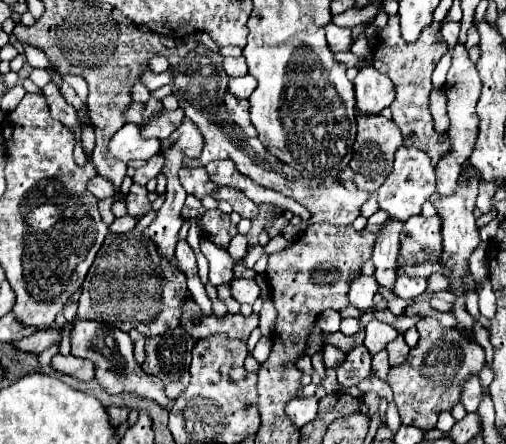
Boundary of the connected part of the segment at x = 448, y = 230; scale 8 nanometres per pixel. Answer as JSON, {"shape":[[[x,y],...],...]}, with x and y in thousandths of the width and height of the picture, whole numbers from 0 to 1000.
{"shape":[[[927,360],[911,369],[911,396],[907,396],[907,405],[903,405],[903,428],[899,428],[899,437],[891,437],[891,441],[872,441],[872,437],[860,432],[860,437],[848,446],[848,455],[860,464],[872,500],[875,500],[875,514],[872,514],[872,532],[875,532],[875,577],[872,577],[872,586],[879,590],[879,599],[891,604],[891,622],[887,622],[887,626],[891,626],[891,649],[899,653],[895,662],[903,667],[903,680],[899,680],[899,689],[895,689],[895,712],[899,712],[903,725],[911,730],[907,748],[911,748],[911,752],[923,752],[927,761],[931,761],[931,752],[927,752],[923,739],[935,734],[939,721],[935,721],[935,712],[919,698],[919,653],[915,653],[915,640],[911,640],[911,622],[915,622],[915,613],[919,613],[923,599],[927,599],[927,577],[935,572],[935,563],[939,563],[939,559],[947,554],[947,545],[951,545],[947,523],[943,523],[943,514],[939,514],[939,486],[935,486],[939,446],[943,446],[943,401],[939,401],[935,387],[931,387],[931,365],[927,365]]]}

